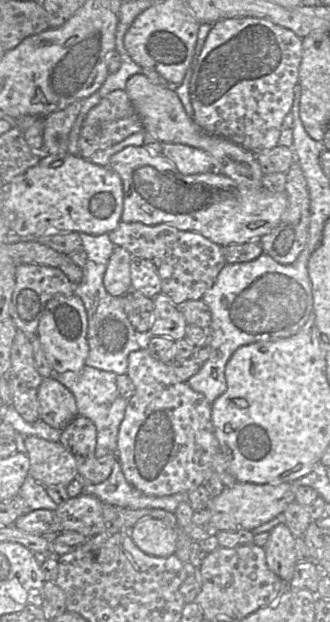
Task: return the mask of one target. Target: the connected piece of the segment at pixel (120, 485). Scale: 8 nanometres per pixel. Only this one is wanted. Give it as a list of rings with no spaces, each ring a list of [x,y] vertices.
[[[115,462],[110,475],[99,484],[84,483],[83,493],[95,495],[103,503],[131,509],[164,509],[174,513],[178,505],[188,501],[188,493],[152,496],[132,486],[125,478],[120,463]]]

